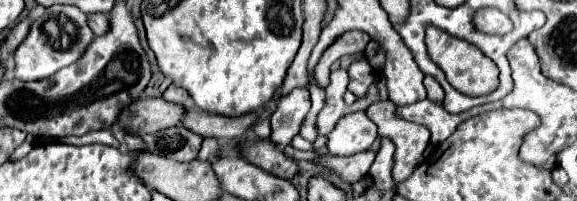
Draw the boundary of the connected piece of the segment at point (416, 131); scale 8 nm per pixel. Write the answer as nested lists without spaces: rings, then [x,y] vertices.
[[[390,100],[380,101],[367,108],[367,114],[377,124],[378,135],[395,144],[395,182],[407,180],[423,162],[423,152],[429,144],[429,130],[415,122],[403,122],[395,114],[397,106]]]

